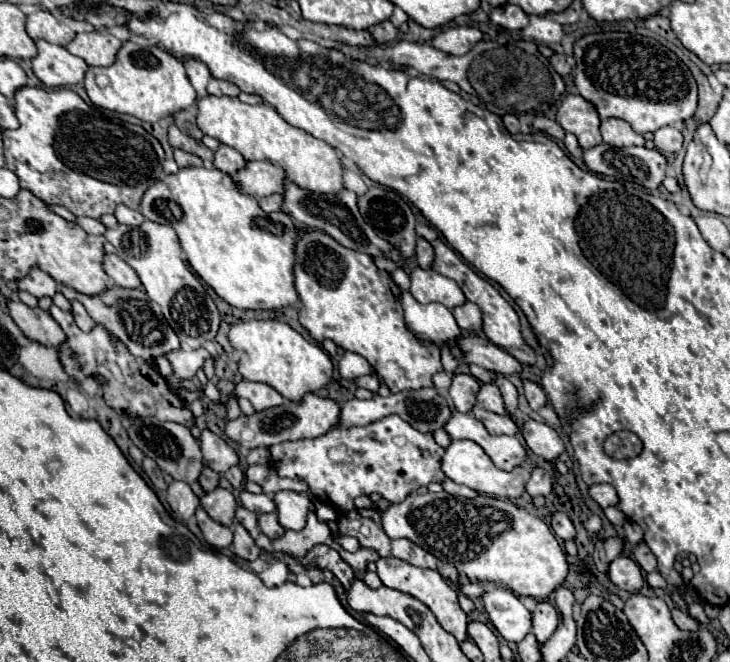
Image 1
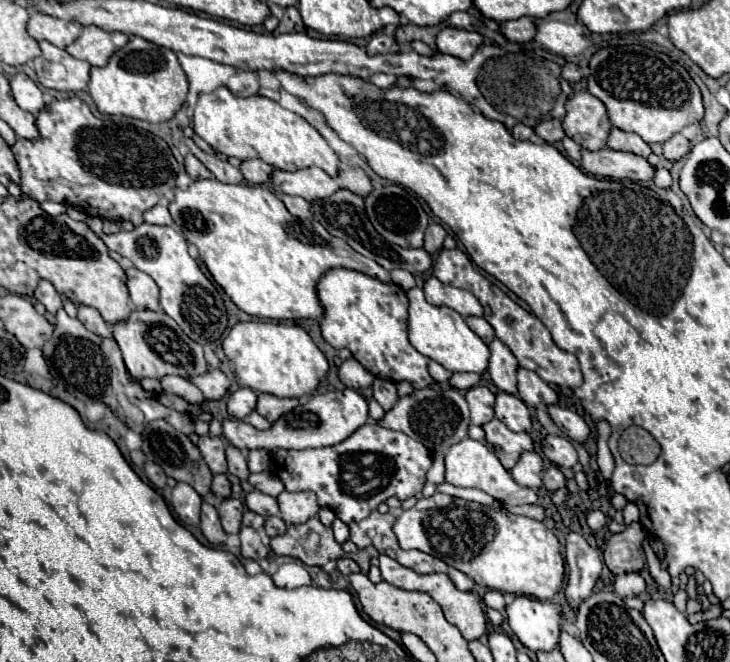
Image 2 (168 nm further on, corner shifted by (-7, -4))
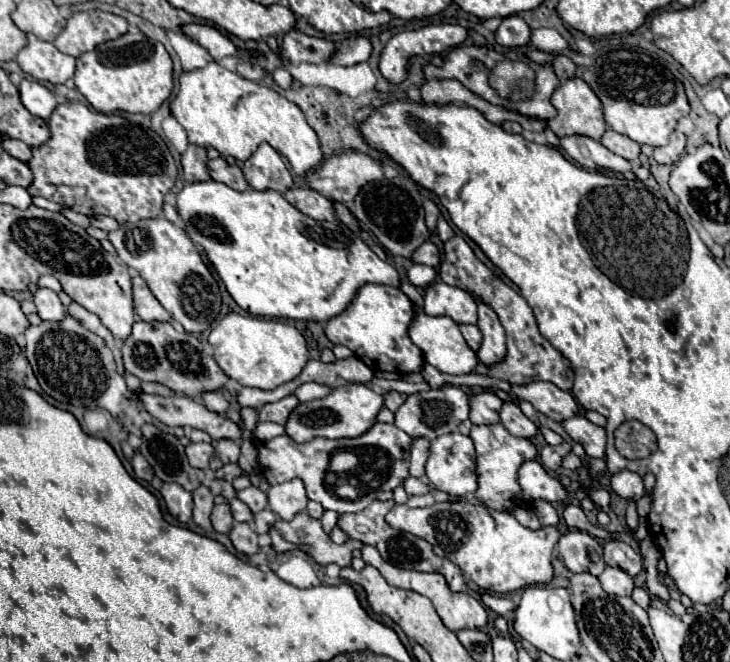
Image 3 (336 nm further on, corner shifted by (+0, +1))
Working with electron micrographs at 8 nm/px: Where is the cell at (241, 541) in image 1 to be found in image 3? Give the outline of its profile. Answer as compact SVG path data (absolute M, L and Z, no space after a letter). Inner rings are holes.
M235 523L229 533L229 539L237 551L247 555L257 553L257 533L249 523Z

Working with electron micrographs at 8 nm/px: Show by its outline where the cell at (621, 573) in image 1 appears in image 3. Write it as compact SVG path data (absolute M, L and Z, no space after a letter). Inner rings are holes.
M605 567L605 571L599 575L599 581L605 591L611 595L631 595L633 591L633 577L627 575L619 567Z

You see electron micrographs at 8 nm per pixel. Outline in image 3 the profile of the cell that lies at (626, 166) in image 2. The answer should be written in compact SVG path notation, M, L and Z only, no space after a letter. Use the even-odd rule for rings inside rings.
M585 135L563 137L561 145L567 151L567 155L585 169L611 169L615 173L631 171L631 163L625 157L611 153L601 143Z

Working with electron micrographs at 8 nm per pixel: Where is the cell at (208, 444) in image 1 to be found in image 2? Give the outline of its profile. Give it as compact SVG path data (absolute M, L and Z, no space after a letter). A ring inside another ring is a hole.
M202 436L198 442L198 450L204 456L208 468L214 474L226 474L228 466L226 466L226 454L224 454L224 444L220 438L210 438L210 436Z

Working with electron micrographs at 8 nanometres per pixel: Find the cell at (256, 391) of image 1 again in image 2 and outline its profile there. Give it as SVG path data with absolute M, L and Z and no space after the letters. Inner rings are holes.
M258 394L256 412L262 414L268 422L276 422L282 414L296 408L300 402L296 398L278 398L272 394Z

